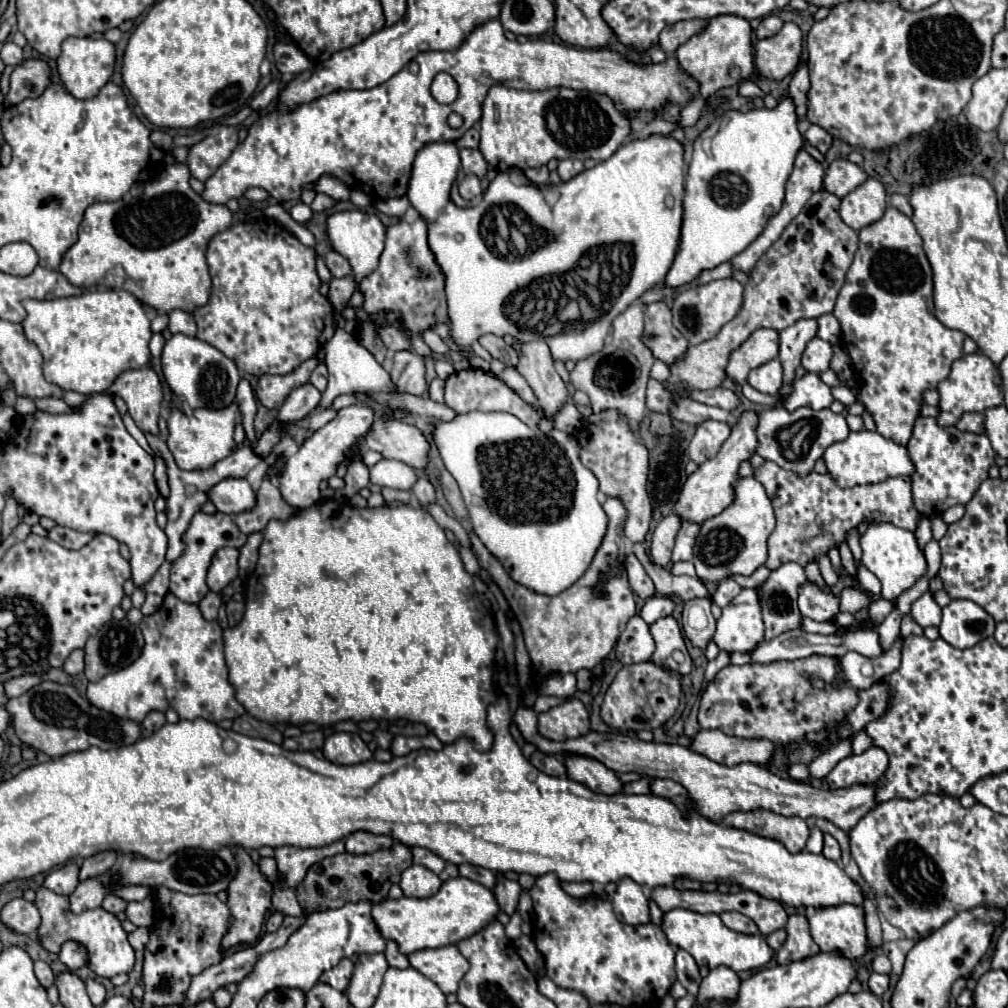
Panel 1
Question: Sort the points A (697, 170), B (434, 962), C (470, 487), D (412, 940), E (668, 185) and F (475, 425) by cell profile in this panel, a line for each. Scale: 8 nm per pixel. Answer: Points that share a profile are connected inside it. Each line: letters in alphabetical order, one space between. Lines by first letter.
A
B
C F
D
E

